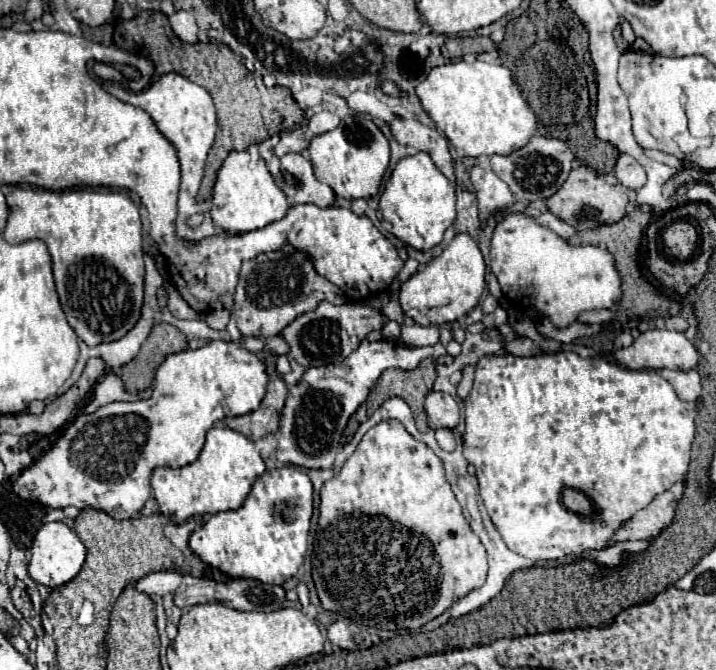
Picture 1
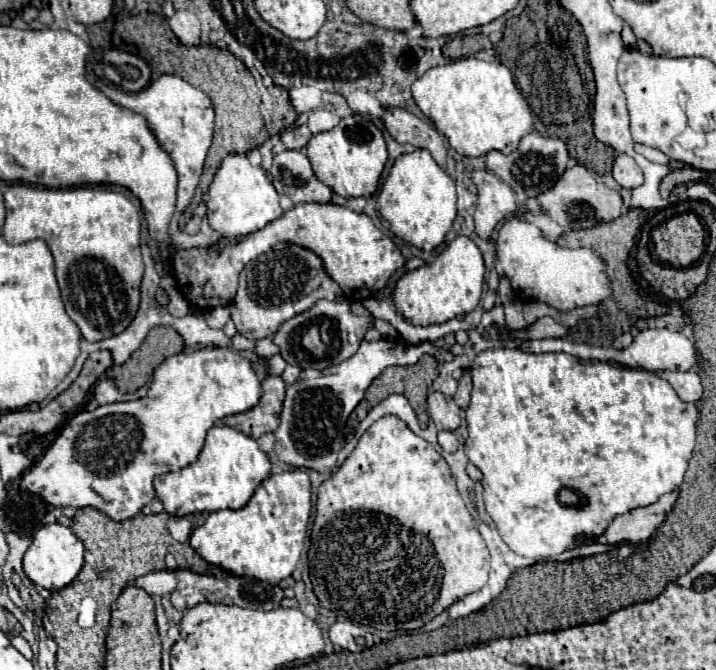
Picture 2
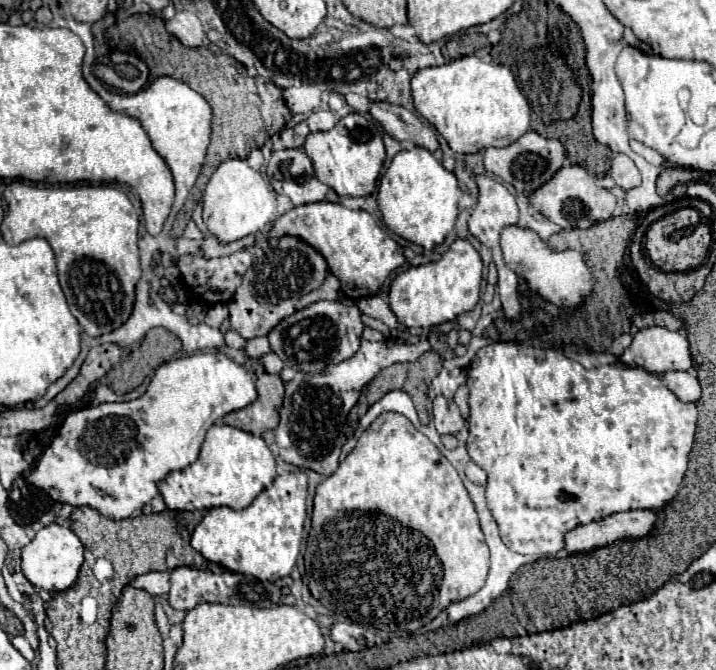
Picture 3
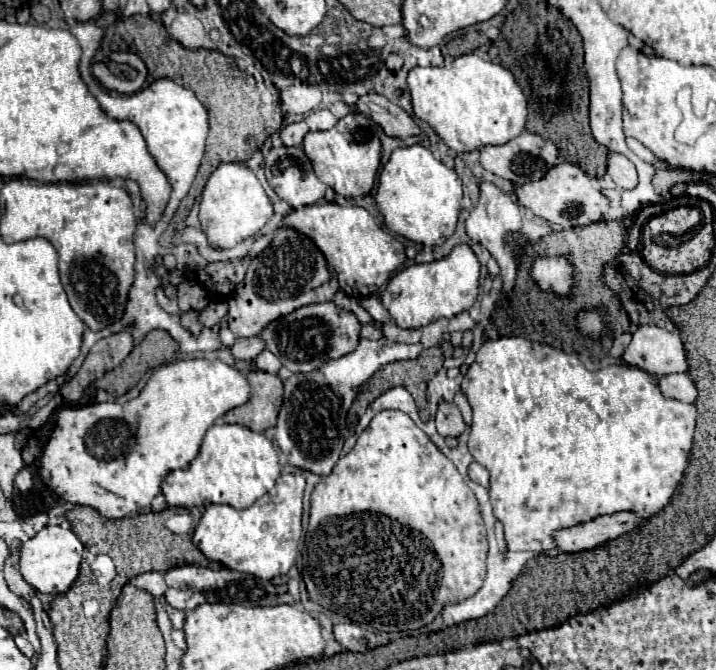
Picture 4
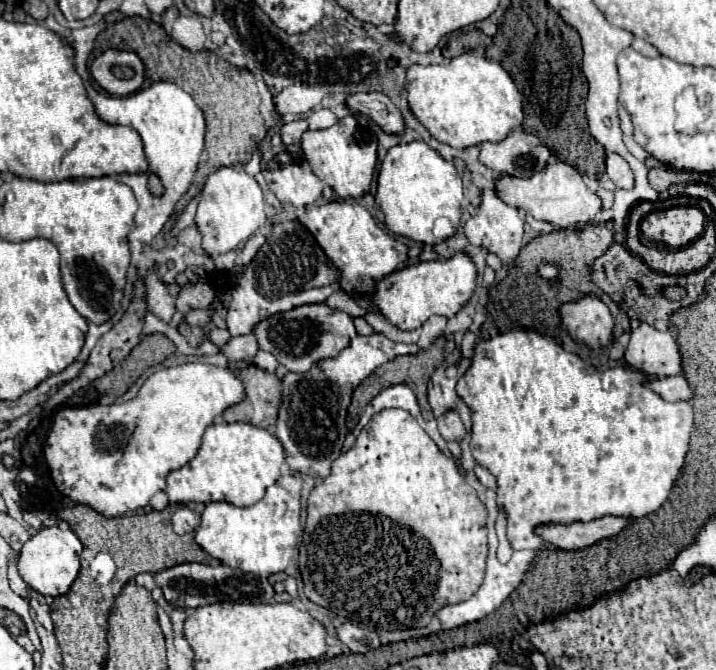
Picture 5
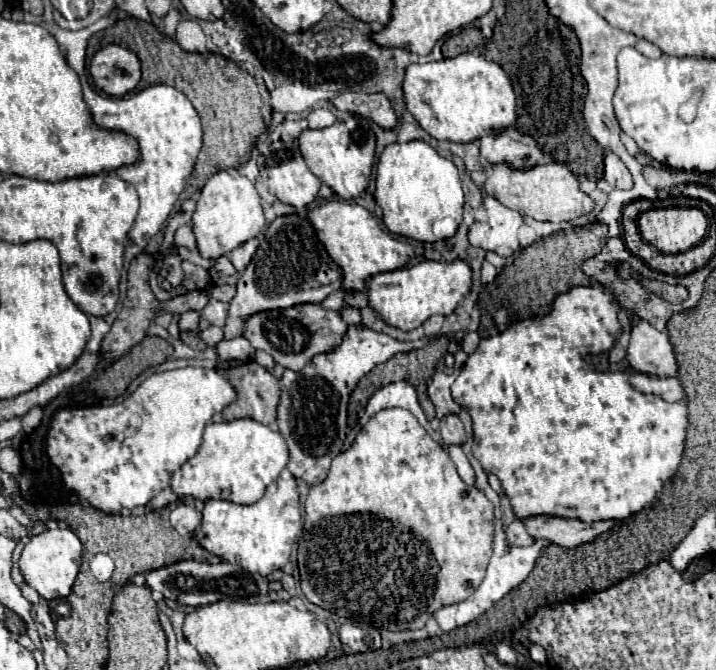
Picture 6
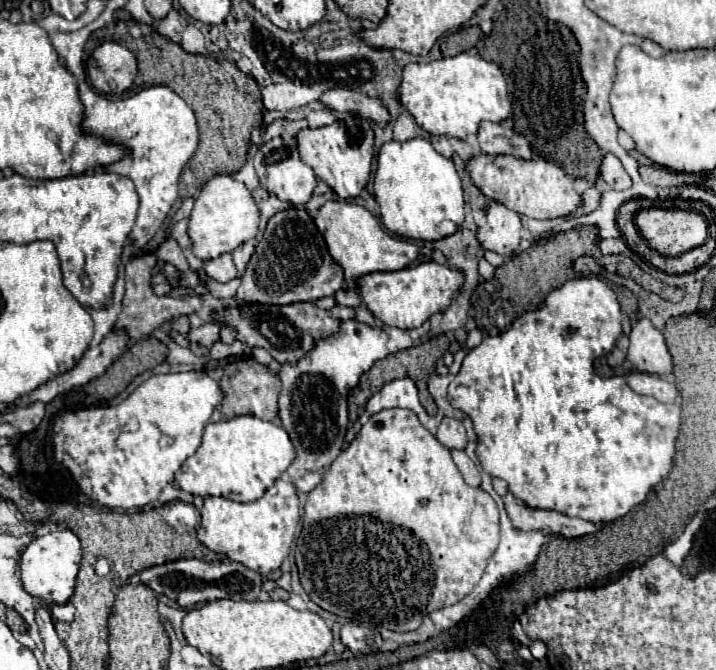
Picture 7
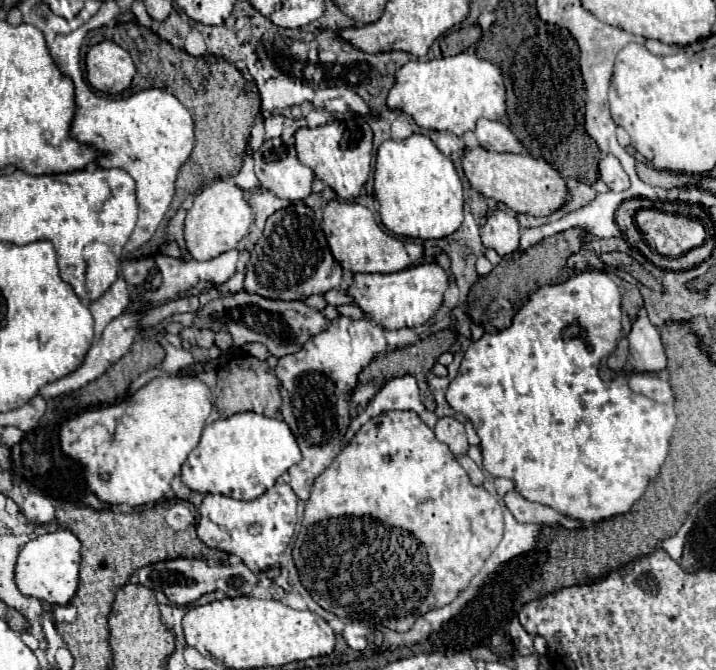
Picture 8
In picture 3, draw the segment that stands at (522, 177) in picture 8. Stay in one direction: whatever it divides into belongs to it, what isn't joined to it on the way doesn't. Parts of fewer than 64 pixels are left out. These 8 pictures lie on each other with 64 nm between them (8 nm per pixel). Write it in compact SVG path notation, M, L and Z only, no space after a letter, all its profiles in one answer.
M578 164L562 166L562 170L558 170L550 182L546 182L546 186L540 186L534 190L534 194L528 196L528 202L536 212L560 228L590 228L594 222L612 218L612 212L616 208L616 196L606 188L600 188L594 178Z

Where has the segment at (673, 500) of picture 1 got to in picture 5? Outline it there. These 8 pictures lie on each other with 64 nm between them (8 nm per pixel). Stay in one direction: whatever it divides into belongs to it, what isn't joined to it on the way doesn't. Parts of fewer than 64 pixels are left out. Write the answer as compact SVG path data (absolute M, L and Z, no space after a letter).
M604 516L592 522L572 522L572 524L540 524L536 526L536 534L548 544L562 550L578 550L596 544L602 538L618 534L624 526L628 526L628 518Z

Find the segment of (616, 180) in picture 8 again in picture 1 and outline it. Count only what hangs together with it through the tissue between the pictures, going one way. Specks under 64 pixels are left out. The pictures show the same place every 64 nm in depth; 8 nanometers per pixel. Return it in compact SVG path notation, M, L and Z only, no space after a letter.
M620 154L614 166L614 176L616 180L632 190L638 190L646 184L646 172L642 170L642 166L628 154Z

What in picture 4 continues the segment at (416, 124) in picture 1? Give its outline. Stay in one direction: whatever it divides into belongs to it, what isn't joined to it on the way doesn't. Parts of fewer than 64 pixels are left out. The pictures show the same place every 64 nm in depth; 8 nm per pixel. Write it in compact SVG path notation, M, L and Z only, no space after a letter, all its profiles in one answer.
M364 94L354 104L356 110L368 114L388 136L394 138L408 138L408 136L424 136L422 130L414 124L414 120L394 102L384 98L382 94Z

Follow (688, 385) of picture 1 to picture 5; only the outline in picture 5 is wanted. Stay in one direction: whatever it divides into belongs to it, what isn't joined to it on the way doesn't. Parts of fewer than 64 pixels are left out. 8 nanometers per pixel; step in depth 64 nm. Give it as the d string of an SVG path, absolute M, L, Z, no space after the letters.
M682 374L668 376L668 378L650 378L646 386L656 394L660 394L666 402L680 402L692 398L692 390Z

